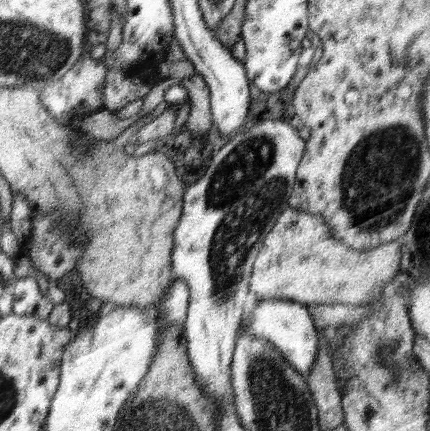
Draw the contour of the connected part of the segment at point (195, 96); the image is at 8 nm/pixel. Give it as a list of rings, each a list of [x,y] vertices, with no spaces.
[[[199,74],[192,79],[182,79],[180,86],[188,90],[188,102],[192,106],[185,127],[192,134],[206,134],[213,125],[209,87]]]

